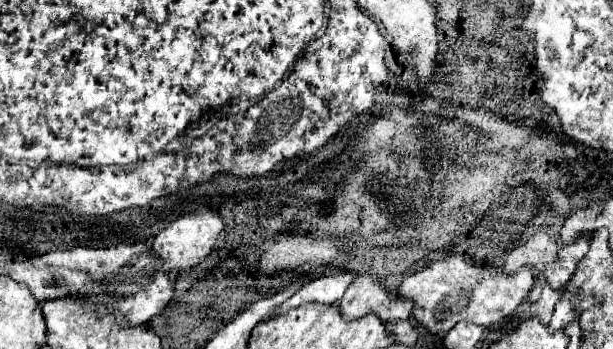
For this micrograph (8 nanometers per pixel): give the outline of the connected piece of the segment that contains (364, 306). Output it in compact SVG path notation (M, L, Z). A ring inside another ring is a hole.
M367 276L369 280L353 280L351 286L345 290L341 302L339 302L339 312L345 320L357 320L363 318L365 314L377 314L383 322L401 318L407 320L411 316L413 304L407 300L391 298L385 288L377 282L377 278Z

